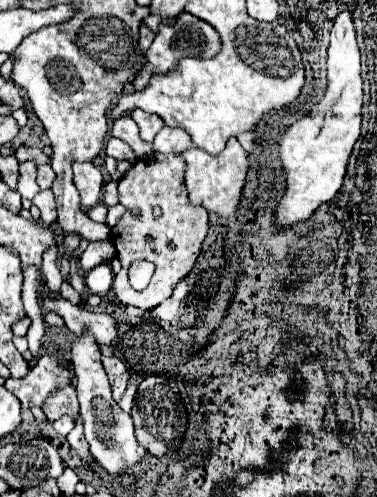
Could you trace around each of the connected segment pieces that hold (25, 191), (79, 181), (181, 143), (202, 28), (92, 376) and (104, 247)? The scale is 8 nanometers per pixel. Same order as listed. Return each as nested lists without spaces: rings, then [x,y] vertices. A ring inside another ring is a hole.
[[[29,160],[29,162],[21,162],[19,170],[21,170],[21,178],[19,178],[19,188],[17,188],[17,192],[19,192],[23,198],[33,200],[33,198],[41,192],[39,184],[37,184],[37,164],[31,162],[31,160]]]
[[[83,162],[83,164],[73,164],[73,174],[75,174],[75,186],[79,188],[81,194],[81,204],[85,208],[93,208],[101,204],[103,198],[103,176],[95,164]]]
[[[165,126],[153,140],[153,148],[155,152],[173,152],[173,154],[181,154],[187,148],[193,148],[195,144],[191,144],[191,138],[187,136],[187,132],[179,130],[179,128],[171,128]]]
[[[183,12],[175,18],[175,24],[161,24],[159,30],[157,30],[157,36],[153,40],[153,44],[149,46],[147,50],[147,64],[143,68],[143,72],[133,80],[133,86],[135,90],[143,90],[147,88],[151,76],[155,74],[167,74],[181,58],[211,58],[211,56],[217,56],[219,54],[219,48],[221,48],[221,40],[219,40],[219,34],[215,32],[215,28],[207,26],[205,20],[199,20],[197,16],[191,16],[189,12]]]
[[[83,334],[73,342],[71,366],[75,370],[75,388],[77,388],[77,396],[79,396],[79,404],[81,404],[79,414],[83,418],[83,430],[85,430],[85,438],[89,442],[89,450],[95,456],[95,460],[107,470],[107,474],[121,476],[127,472],[127,468],[137,466],[147,456],[147,452],[137,444],[137,440],[133,436],[131,416],[127,412],[123,412],[111,398],[109,380],[101,366],[101,352],[91,334]]]
[[[107,238],[107,240],[99,240],[99,242],[91,242],[89,246],[87,246],[87,250],[81,254],[81,258],[79,258],[79,264],[81,264],[81,268],[85,270],[85,272],[89,272],[89,270],[93,270],[95,266],[99,266],[99,264],[103,264],[103,262],[107,262],[107,260],[111,260],[111,258],[115,258],[115,246],[113,246],[113,242]]]

